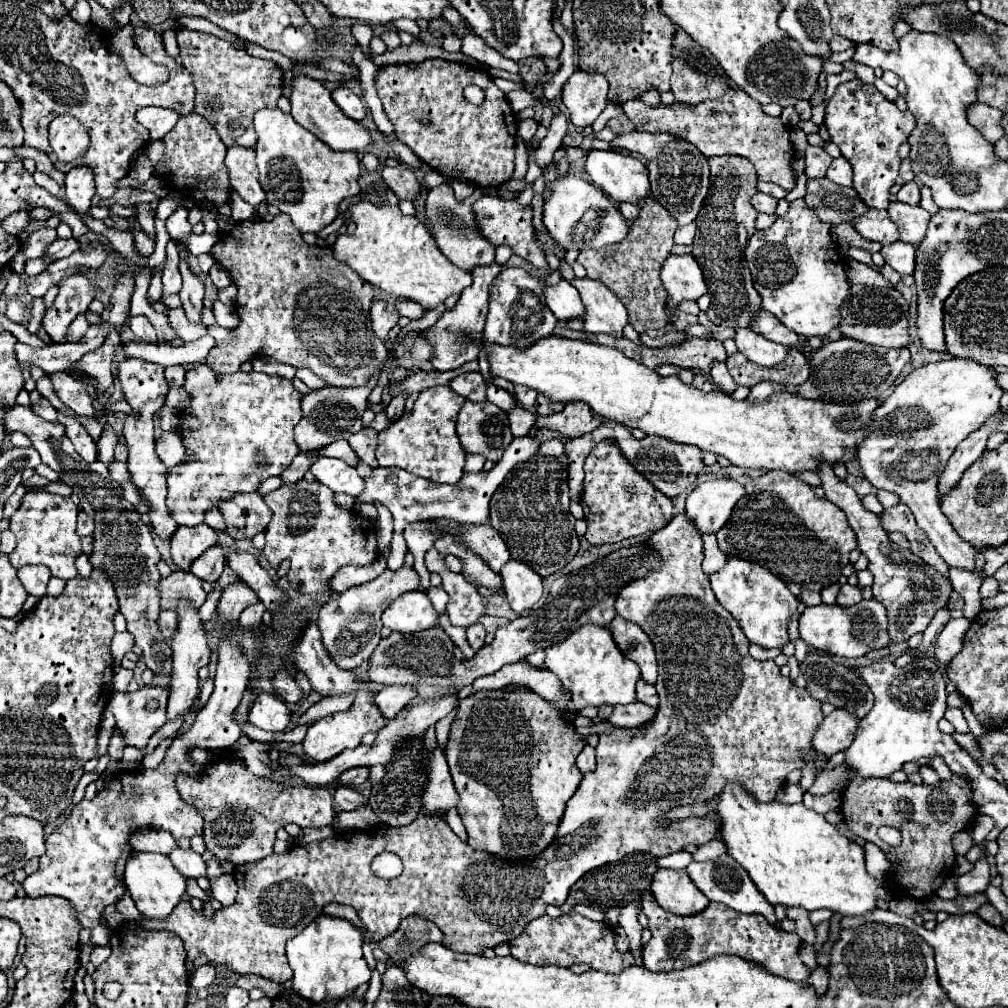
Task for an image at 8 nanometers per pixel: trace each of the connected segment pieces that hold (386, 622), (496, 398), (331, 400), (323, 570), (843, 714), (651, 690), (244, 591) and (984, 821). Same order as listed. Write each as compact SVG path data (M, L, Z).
M411 590L401 594L383 612L383 626L393 632L413 634L417 630L427 630L437 624L439 614L435 612L431 600L423 590Z
M489 386L489 388L487 388L487 398L489 398L489 402L493 402L495 406L499 406L499 408L505 410L505 412L509 412L511 408L517 406L513 394L509 394L507 390L497 388L497 386Z
M386 362L379 366L379 370L375 372L375 376L371 378L371 382L367 382L361 388L319 388L319 390L311 390L307 394L303 394L303 418L301 422L295 426L295 442L299 446L299 450L319 450L335 440L347 440L351 434L359 432L363 428L361 424L361 416L367 410L367 398L373 390L373 386L377 384L377 376L386 366Z
M317 480L287 482L267 494L265 504L271 508L273 516L265 530L267 542L263 546L263 556L271 568L279 568L283 560L289 560L289 584L301 594L333 592L329 580L339 572L341 566L365 566L371 564L379 554L373 522L339 506L335 502L335 492L327 486L321 486Z
M837 708L829 716L825 716L821 726L817 728L813 736L813 746L827 758L831 758L839 750L847 750L849 742L853 742L853 734L857 732L859 722L861 718L857 718L855 714Z
M637 680L637 700L641 700L641 702L645 702L645 704L649 704L649 706L655 708L659 704L655 686L647 684L645 680Z
M235 582L233 586L225 588L221 598L219 598L219 602L217 602L217 610L215 610L219 624L223 628L231 626L239 618L241 610L245 610L253 602L259 602L259 598L245 584Z
M979 814L977 816L977 824L973 828L973 842L975 844L983 844L983 841L986 840L986 836L991 832L993 826L995 826L993 818L989 818L985 814Z

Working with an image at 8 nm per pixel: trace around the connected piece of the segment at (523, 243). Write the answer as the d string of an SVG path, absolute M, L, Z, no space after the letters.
M481 196L475 204L473 204L473 212L477 216L477 224L483 232L483 236L493 242L495 246L507 244L511 246L513 254L523 256L525 260L529 260L539 272L549 272L549 264L545 260L543 250L539 248L537 240L535 240L535 226L533 226L533 206L521 206L515 198L507 200L501 196Z

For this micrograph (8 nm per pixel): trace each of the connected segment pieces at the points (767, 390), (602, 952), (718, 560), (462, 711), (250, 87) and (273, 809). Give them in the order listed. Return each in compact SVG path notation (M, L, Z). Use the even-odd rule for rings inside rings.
M763 382L763 384L757 384L757 386L751 388L751 392L749 392L749 396L747 396L747 402L749 402L749 404L765 402L771 394L781 392L781 390L787 390L787 386L781 386L781 384L775 384L775 382Z
M573 910L559 918L549 918L547 914L543 914L531 920L529 926L525 926L525 930L517 938L513 938L511 954L517 960L529 964L555 964L555 966L569 968L571 964L583 962L589 964L593 970L601 970L609 974L619 974L621 970L633 964L631 954L621 954L615 948L613 930L609 924L587 920Z
M705 534L705 536L703 536L703 542L705 542L703 572L705 572L707 576L711 576L713 572L721 570L721 568L727 564L727 556L719 550L717 540L715 540L715 534Z
M529 688L481 690L465 696L451 722L445 756L459 792L457 812L469 834L467 844L473 846L473 850L485 850L489 854L503 858L511 856L517 860L541 854L553 842L557 826L561 824L561 814L581 782L583 774L577 768L575 758L583 746L585 742L577 734L573 722L565 720L557 706ZM501 762L521 766L521 770L501 770Z
M189 28L177 32L177 42L181 48L181 64L191 72L197 90L193 112L209 120L227 148L253 148L257 144L253 116L261 108L277 108L277 100L283 94L283 70L273 60L253 58L227 40Z
M227 756L205 768L199 778L179 774L177 790L185 802L197 806L205 818L203 838L207 848L219 860L231 860L235 866L257 862L273 854L275 832L279 826L289 822L295 822L301 828L323 828L337 824L337 812L333 810L333 798L327 788L313 788L307 784L283 786L281 782L251 774L239 760Z

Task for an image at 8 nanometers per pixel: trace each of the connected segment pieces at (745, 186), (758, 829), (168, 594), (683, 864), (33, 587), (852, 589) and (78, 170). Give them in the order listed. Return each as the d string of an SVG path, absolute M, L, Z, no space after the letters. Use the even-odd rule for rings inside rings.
M725 154L709 158L711 186L709 194L695 218L697 234L693 242L693 258L703 270L705 284L711 296L711 308L707 316L721 326L749 326L761 306L761 296L753 288L749 268L745 266L745 246L755 232L757 210L751 204L751 196L757 194L757 172L749 158Z
M739 784L725 786L723 794L715 802L697 804L697 806L683 806L675 808L667 814L669 820L681 820L687 816L705 816L715 810L721 816L721 840L727 842L729 854L747 870L759 892L771 904L785 904L785 906L801 906L805 910L819 910L827 908L841 916L865 916L877 908L877 902L889 902L893 894L885 886L885 880L877 880L869 876L865 868L865 850L849 840L847 836L839 834L833 824L829 824L821 814L807 810L803 804L781 804L781 802L767 802L761 804L753 800Z
M175 570L169 578L161 580L161 608L175 610L181 598L189 600L193 608L199 608L205 602L207 594L203 590L203 582L195 574Z
M673 852L669 856L663 856L657 860L659 868L687 868L693 862L693 854L691 852Z
M35 564L35 566L23 566L21 570L17 570L19 574L19 580L21 584L25 586L25 590L37 598L45 596L45 588L47 588L47 582L51 578L50 570L47 570L45 566L41 564Z
M851 584L841 586L841 592L839 592L839 596L837 596L837 604L839 604L839 606L853 606L853 604L857 604L857 602L861 602L861 592L859 592L859 588L857 588L857 586L851 586Z
M75 166L75 168L71 168L67 172L67 178L65 178L65 192L67 192L67 204L77 214L89 212L91 198L95 194L93 172L87 166Z

